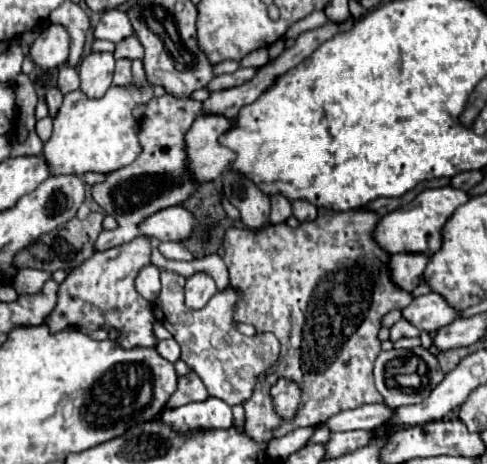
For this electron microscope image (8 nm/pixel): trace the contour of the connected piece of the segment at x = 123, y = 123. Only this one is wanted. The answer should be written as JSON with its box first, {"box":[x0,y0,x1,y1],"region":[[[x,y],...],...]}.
{"box":[41,61,153,175],"region":[[[133,61],[133,83],[129,87],[109,87],[101,99],[89,99],[81,91],[63,95],[63,103],[53,119],[53,135],[43,143],[41,155],[49,161],[51,175],[77,175],[85,173],[113,173],[137,159],[141,145],[135,133],[135,117],[131,109],[153,97],[153,87],[145,79],[143,63]]]}

